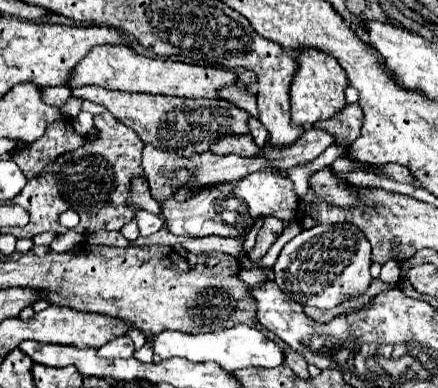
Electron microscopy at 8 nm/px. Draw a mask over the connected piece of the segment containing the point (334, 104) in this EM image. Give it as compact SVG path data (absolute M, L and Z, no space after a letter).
M292 49L292 57L296 59L296 73L290 83L290 105L292 105L292 123L294 125L312 125L320 119L330 119L344 105L344 89L348 87L348 79L344 69L336 57L328 53L320 53L320 49Z

